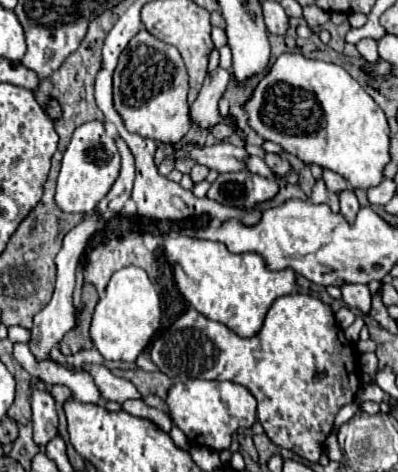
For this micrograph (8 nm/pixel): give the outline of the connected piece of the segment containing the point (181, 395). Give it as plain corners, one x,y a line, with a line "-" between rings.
186,380
170,386
166,394
166,412
174,426
178,426
190,444
206,446
216,452
230,448
232,434
238,428
250,428
256,420
256,398
234,382
218,382
218,380

